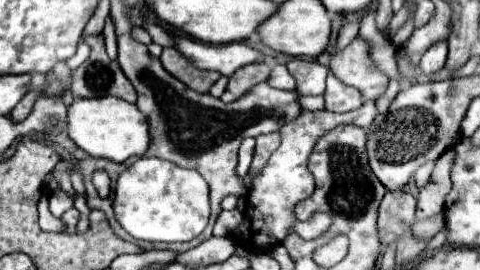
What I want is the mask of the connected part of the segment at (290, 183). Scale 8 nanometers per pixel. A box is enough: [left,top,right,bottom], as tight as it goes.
[236,101,378,251]

